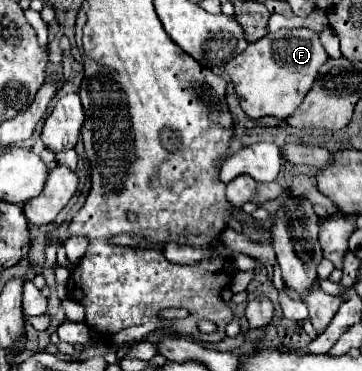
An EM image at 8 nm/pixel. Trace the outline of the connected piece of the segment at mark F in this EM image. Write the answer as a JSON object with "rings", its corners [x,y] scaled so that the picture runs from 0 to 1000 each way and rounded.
{"rings":[[[773,78],[707,116],[691,116],[657,154],[624,175],[624,197],[646,224],[663,283],[691,315],[801,315],[845,251],[862,240],[884,181],[906,164],[906,143],[884,116],[884,89],[862,78]]]}

